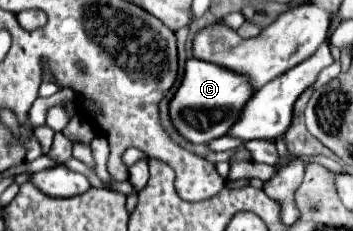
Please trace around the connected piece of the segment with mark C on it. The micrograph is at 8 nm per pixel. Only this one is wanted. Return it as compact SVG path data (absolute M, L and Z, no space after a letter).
M191 58L185 66L185 78L169 106L171 120L179 134L185 136L189 142L207 144L227 134L227 130L239 120L239 114L243 112L247 100L251 100L251 94L255 94L255 88L245 74Z

